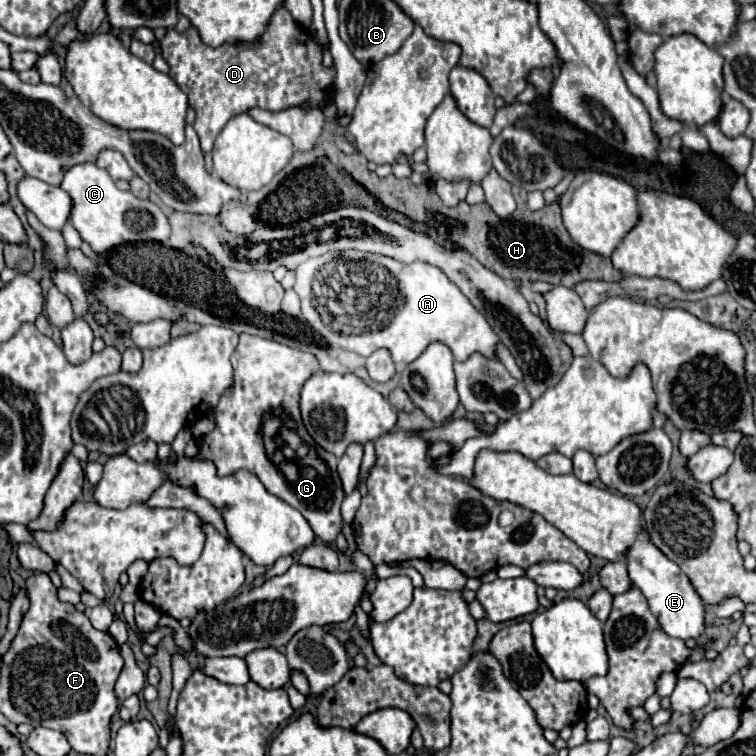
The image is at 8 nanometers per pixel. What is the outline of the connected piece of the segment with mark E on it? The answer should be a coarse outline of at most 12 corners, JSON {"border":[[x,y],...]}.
{"border":[[647,532],[625,552],[671,638],[703,634],[703,602]]}

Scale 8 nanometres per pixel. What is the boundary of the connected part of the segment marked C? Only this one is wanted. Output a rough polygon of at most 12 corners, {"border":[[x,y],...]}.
{"border":[[93,162],[65,170],[69,222],[95,252],[167,242],[165,214]]}

